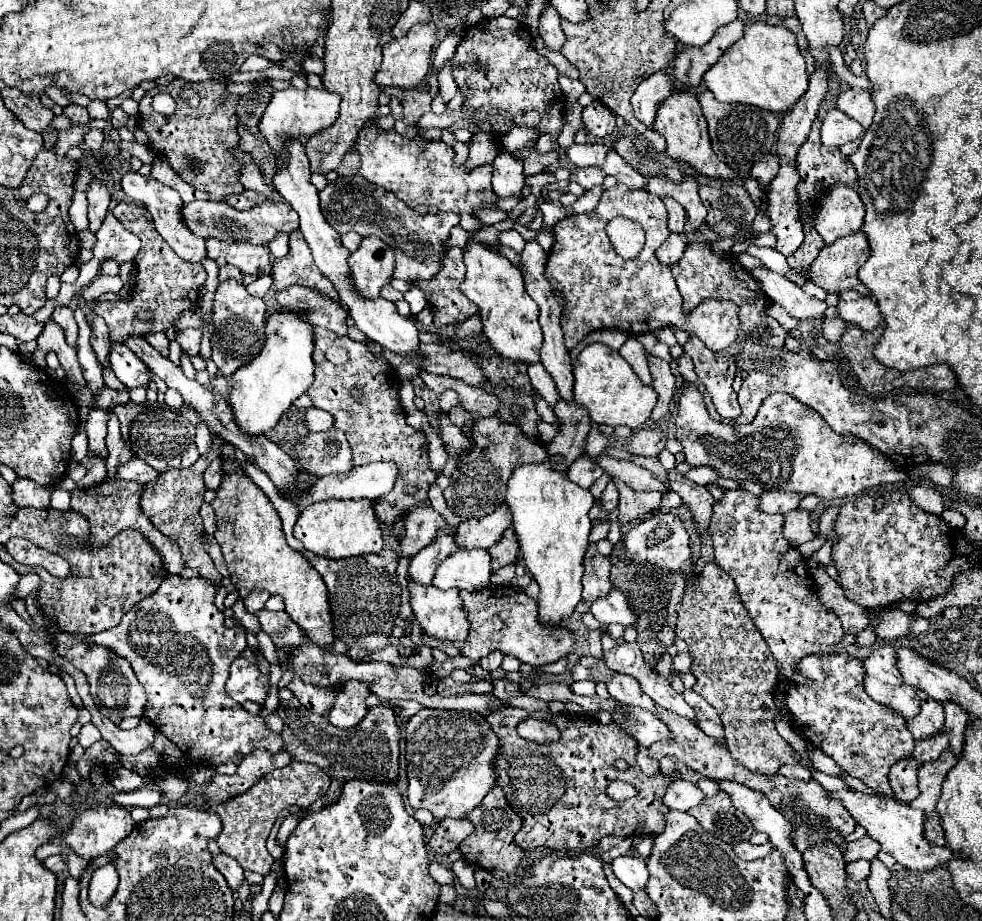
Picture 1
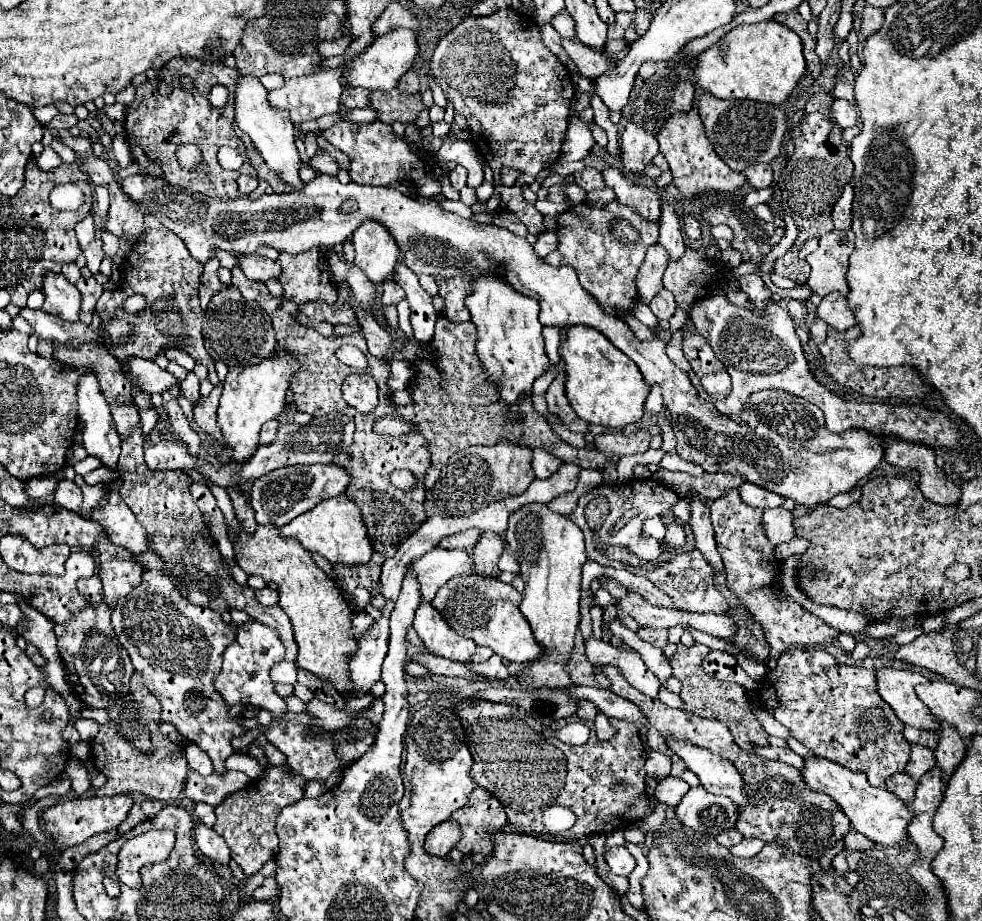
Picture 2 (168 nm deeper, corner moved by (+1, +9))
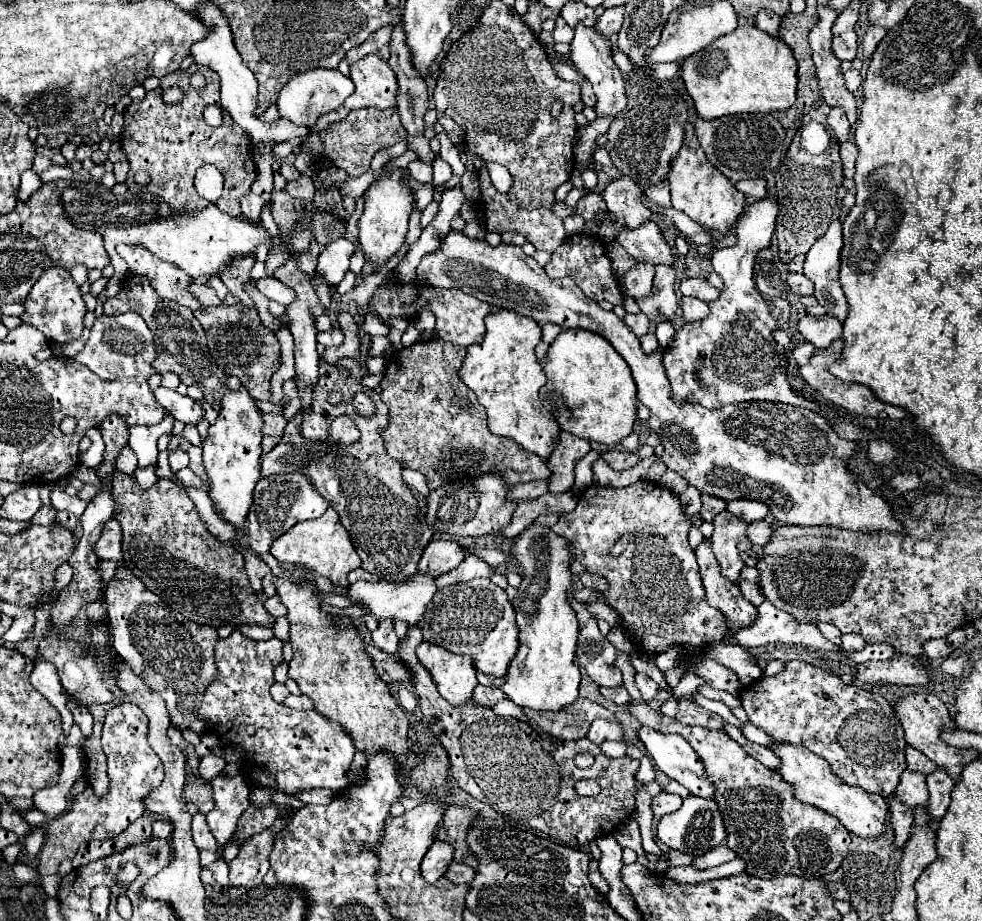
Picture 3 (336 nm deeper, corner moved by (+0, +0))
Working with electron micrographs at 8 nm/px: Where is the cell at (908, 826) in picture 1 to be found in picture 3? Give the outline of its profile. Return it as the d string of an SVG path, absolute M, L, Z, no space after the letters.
M775 742L771 746L771 750L775 752L775 756L779 758L779 766L777 766L777 774L789 782L789 786L793 788L793 796L803 802L803 804L811 804L831 816L835 816L849 832L859 834L863 838L871 838L871 836L879 836L885 832L885 818L887 818L887 804L883 800L883 796L879 794L869 794L861 788L843 784L833 770L829 770L829 764L823 758L817 758L817 754L805 750L805 746L797 746L797 744L787 744L787 742Z

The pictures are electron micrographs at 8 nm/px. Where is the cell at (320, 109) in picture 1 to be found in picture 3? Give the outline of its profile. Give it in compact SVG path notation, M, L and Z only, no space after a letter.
M315 68L315 70L307 70L303 74L295 74L285 88L279 92L277 98L277 108L281 112L281 116L289 118L293 124L297 126L315 126L317 118L325 112L331 112L339 106L343 106L345 98L349 94L353 94L355 86L351 82L351 78L343 76L339 70L331 70L331 68Z

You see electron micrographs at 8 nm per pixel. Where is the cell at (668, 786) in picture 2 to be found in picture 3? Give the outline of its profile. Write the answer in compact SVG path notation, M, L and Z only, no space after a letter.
M661 792L661 794L657 794L657 796L653 798L653 802L651 802L651 810L653 810L655 818L661 818L661 816L665 816L665 814L675 812L675 810L681 806L681 802L683 802L683 800L681 800L679 796Z

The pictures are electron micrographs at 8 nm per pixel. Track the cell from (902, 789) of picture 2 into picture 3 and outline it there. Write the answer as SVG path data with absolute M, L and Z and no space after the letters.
M891 796L891 802L889 802L889 822L891 822L893 832L895 832L895 842L893 842L893 846L895 846L895 848L903 848L905 842L909 840L909 836L911 836L913 810L909 810L907 806L901 806L901 804L897 802L897 798Z

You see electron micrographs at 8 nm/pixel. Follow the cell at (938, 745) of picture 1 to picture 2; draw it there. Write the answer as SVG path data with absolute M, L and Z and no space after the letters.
M912 745L912 755L908 765L904 767L904 771L908 775L912 775L914 779L920 779L928 769L932 769L936 765L936 757L934 757L934 749L924 747L924 745Z

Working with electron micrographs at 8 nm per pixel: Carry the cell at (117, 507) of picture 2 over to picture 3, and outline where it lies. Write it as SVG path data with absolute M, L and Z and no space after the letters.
M109 520L103 526L103 532L99 536L99 542L93 544L93 552L99 560L115 560L119 562L123 558L123 550L121 550L121 526L117 524L117 520Z

